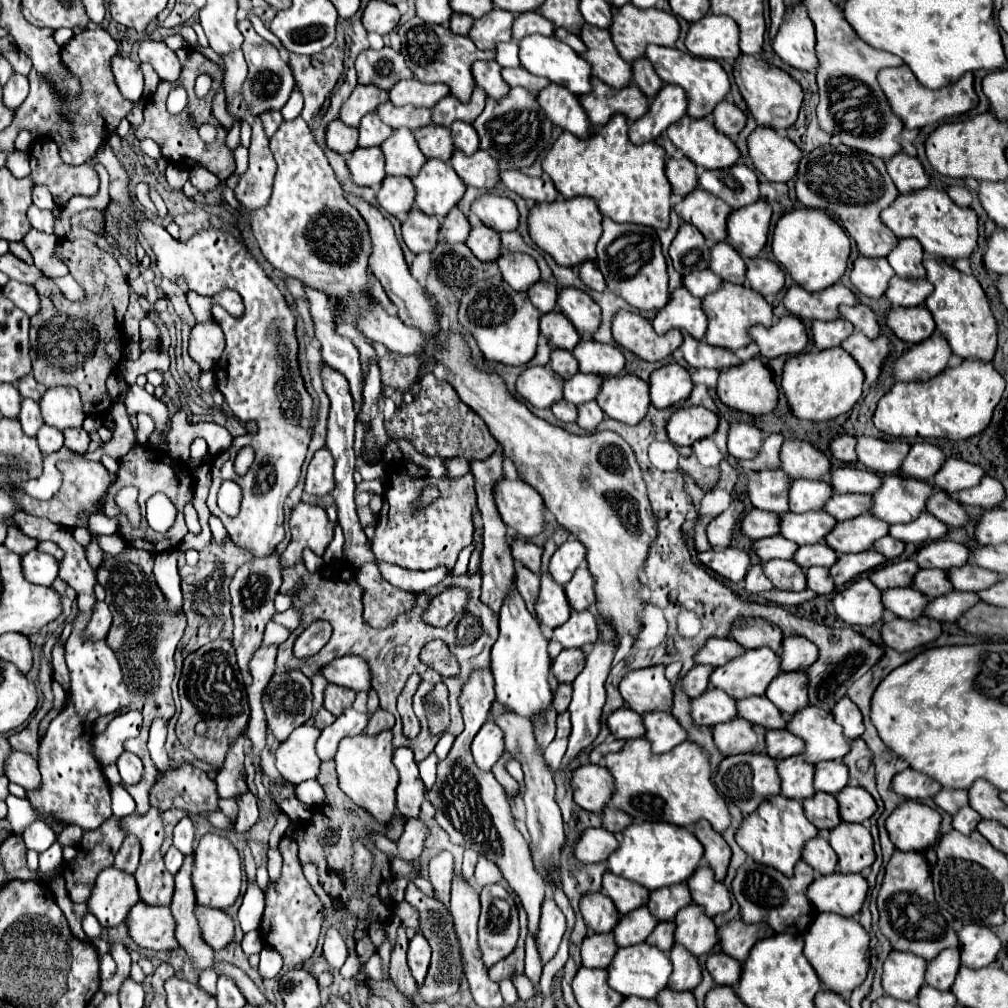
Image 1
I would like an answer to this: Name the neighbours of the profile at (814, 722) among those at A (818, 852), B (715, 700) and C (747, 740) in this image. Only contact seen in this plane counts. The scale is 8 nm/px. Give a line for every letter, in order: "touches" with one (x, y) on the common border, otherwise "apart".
A: apart
B: apart
C: apart

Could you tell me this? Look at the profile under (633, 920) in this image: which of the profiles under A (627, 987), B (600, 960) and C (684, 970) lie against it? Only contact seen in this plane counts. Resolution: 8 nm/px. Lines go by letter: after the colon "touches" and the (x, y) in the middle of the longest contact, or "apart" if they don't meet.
A: touches (632, 944)
B: touches (615, 940)
C: apart

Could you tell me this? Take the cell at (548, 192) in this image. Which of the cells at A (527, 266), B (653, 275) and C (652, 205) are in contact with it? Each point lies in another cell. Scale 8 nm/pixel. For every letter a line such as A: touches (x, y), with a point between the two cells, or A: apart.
A: apart
B: apart
C: touches (553, 184)

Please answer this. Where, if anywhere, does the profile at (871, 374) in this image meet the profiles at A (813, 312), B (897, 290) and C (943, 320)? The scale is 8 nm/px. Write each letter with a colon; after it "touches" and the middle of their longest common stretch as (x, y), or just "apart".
A: apart
B: apart
C: apart

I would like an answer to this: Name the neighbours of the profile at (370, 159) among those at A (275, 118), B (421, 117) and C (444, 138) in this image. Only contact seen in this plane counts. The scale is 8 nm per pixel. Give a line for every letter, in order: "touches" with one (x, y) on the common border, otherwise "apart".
A: apart
B: apart
C: apart

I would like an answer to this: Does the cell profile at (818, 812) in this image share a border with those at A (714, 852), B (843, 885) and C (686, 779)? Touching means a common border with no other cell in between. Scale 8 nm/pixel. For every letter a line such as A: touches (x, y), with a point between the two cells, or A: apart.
A: apart
B: apart
C: apart

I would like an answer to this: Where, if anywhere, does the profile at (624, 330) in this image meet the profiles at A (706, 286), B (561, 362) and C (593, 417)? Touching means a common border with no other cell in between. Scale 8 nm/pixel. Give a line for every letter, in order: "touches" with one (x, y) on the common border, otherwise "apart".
A: apart
B: apart
C: apart

